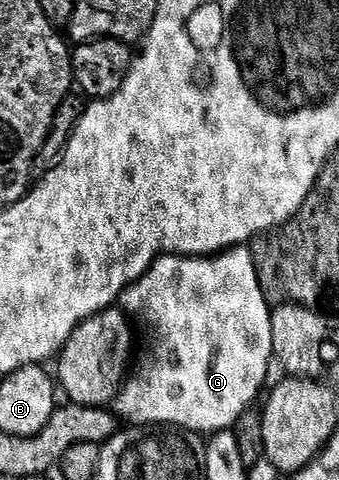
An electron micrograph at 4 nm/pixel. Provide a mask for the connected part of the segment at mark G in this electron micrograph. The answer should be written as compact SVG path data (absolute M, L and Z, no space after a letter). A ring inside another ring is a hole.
M234 248L212 256L162 254L139 281L125 289L119 306L138 323L149 326L149 343L142 354L140 351L139 361L125 379L115 403L116 413L129 421L126 423L144 424L149 428L172 426L195 430L202 436L216 435L232 431L245 409L257 397L262 397L269 365L275 362L273 310L261 287L252 249Z

